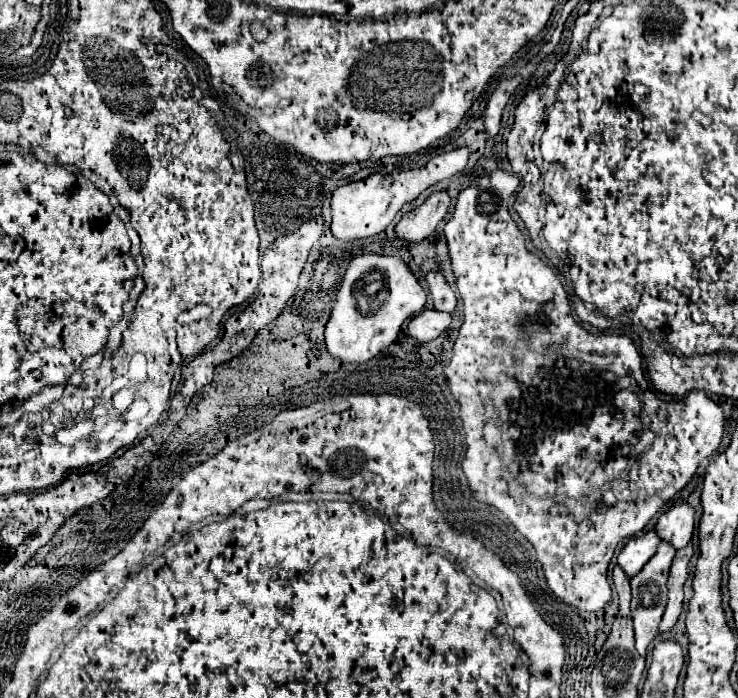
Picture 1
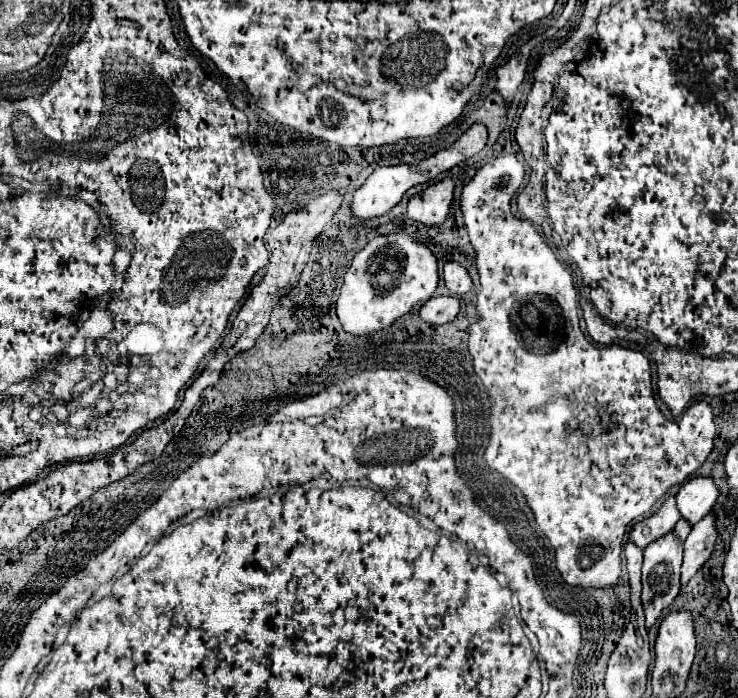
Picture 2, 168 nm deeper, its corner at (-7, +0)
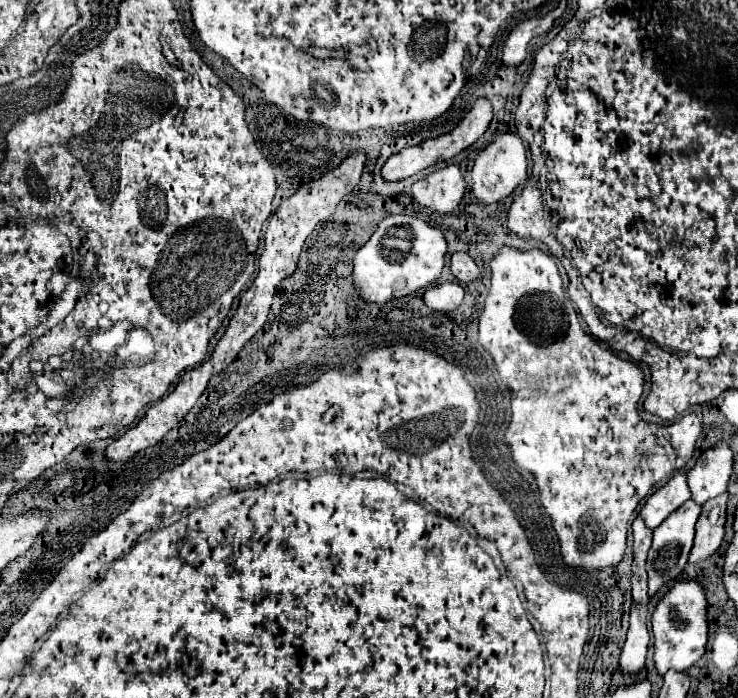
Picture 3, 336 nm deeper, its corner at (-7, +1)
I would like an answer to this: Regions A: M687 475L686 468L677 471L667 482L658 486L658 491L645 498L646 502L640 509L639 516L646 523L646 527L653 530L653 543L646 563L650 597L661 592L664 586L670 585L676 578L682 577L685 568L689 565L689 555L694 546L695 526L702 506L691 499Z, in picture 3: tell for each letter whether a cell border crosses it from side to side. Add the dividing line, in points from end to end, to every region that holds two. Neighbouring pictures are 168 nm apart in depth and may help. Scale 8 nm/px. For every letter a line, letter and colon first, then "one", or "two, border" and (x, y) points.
A: two, border (690, 499), (688, 498), (680, 504), (653, 530)

